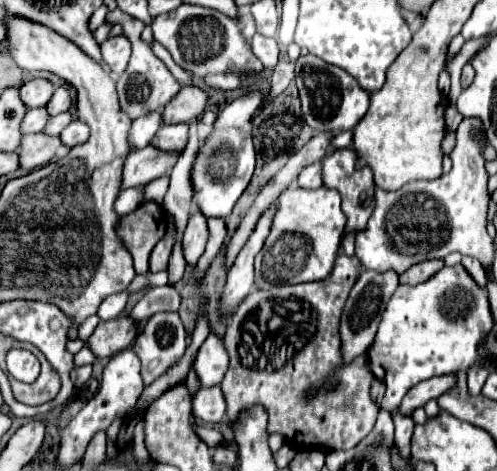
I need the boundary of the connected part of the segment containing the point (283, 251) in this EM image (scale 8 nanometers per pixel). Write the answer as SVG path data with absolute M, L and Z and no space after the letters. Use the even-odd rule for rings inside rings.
M289 187L279 197L277 211L273 215L271 233L265 239L265 245L261 247L261 253L257 253L255 259L255 287L257 289L269 289L271 283L275 285L295 285L295 283L307 283L307 281L321 281L331 275L341 235L345 229L345 215L341 211L341 197L333 189L301 189L301 187Z

